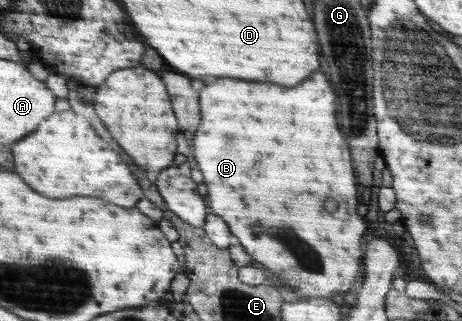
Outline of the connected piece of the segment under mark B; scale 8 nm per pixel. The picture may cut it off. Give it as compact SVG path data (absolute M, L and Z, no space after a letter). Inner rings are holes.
M314 72L308 80L300 82L294 88L282 88L280 84L272 84L272 82L244 82L244 80L232 80L232 78L220 78L218 82L206 86L202 90L202 112L204 112L204 120L198 128L198 134L194 138L194 146L192 152L196 156L197 166L200 168L205 177L204 183L209 189L207 196L209 206L212 208L212 214L218 214L226 219L230 225L232 232L239 238L240 244L246 249L256 265L264 265L268 270L272 271L280 284L292 287L292 290L299 298L308 298L316 296L324 296L330 298L336 292L346 292L354 286L354 282L360 278L362 274L362 254L360 254L360 238L366 230L362 218L356 214L356 206L358 206L358 188L356 188L356 178L352 172L352 164L350 164L350 152L348 152L348 144L342 136L342 132L338 130L336 124L336 104L334 104L334 92L330 88L330 82L324 78L322 72ZM332 200L336 202L336 212L328 212L324 208L324 202Z

